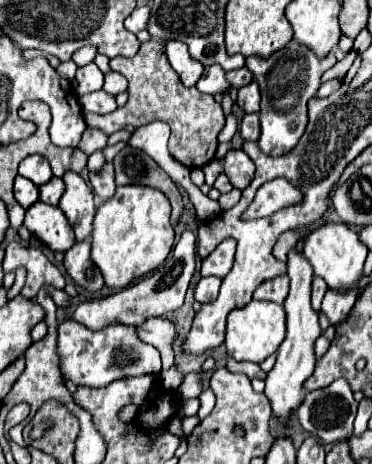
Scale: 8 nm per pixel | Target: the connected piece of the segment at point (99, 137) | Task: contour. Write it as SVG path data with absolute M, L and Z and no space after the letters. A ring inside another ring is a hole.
M87 126L83 132L83 138L79 142L79 150L83 150L85 154L93 154L93 152L105 148L105 144L107 144L105 133L97 128Z

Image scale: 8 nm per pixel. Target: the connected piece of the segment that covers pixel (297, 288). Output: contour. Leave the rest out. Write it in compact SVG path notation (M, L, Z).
M297 252L289 254L289 270L287 276L291 280L289 286L289 296L283 304L285 314L287 314L287 336L281 342L279 350L277 350L277 362L271 368L271 372L265 378L265 396L271 402L273 414L279 420L285 420L293 408L299 406L299 402L303 400L303 382L313 374L315 368L315 356L313 356L313 342L317 340L317 336L322 333L319 328L319 320L317 320L317 312L311 308L309 296L311 296L311 264Z

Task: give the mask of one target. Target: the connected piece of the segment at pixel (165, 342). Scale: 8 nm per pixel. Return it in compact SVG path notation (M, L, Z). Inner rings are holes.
M149 318L139 328L139 336L161 352L162 370L167 370L174 364L173 342L177 338L175 322L167 318Z

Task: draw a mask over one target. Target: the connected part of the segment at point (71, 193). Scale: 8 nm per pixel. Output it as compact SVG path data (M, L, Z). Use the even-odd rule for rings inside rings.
M65 172L63 184L65 184L65 192L59 200L59 208L65 212L75 232L75 240L81 242L87 236L91 236L91 222L95 216L93 192L77 172Z

